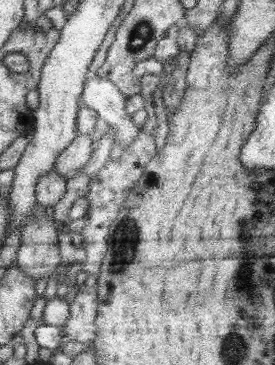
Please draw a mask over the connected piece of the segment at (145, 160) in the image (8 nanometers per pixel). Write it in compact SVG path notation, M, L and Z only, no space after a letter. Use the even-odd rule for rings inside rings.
M147 108L138 110L133 114L133 119L139 126L140 135L134 139L134 145L125 149L123 156L117 161L108 161L106 167L100 171L100 175L96 175L92 179L91 190L88 193L88 199L91 202L88 212L88 224L83 232L82 246L87 252L87 259L81 263L82 276L86 274L100 276L102 266L107 257L111 238L111 228L116 224L120 210L125 206L124 202L128 201L128 197L132 190L139 184L140 179L147 173L148 166L152 163L152 158L156 157L157 149L154 134L153 114L150 114Z

